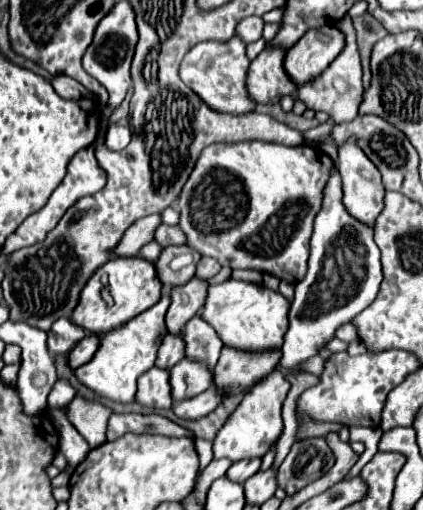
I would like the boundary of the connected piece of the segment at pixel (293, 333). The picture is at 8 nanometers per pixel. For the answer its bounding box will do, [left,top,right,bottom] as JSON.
[280,167,382,373]

